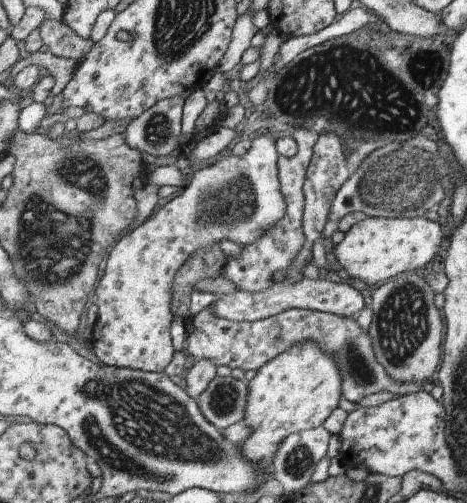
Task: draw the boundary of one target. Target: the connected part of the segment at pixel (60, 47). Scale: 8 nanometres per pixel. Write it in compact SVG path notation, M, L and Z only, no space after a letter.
M45 20L40 25L42 43L57 57L82 60L94 46L92 37L83 39L61 20Z

